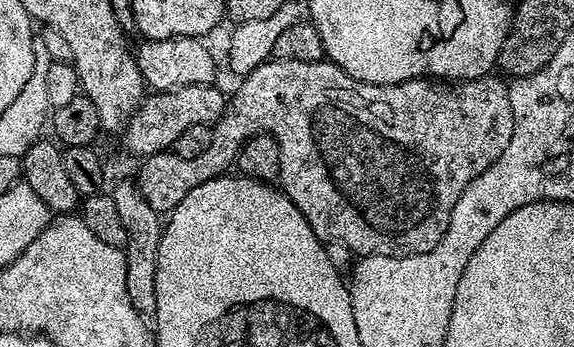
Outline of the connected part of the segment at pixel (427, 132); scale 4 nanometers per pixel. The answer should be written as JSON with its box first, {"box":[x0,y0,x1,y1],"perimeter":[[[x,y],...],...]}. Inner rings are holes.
{"box":[134,60,512,258],"perimeter":[[[269,60],[267,62],[263,62],[260,66],[255,66],[253,70],[249,70],[247,74],[243,75],[239,79],[240,87],[237,88],[236,94],[234,94],[232,97],[229,97],[227,99],[226,105],[220,115],[219,118],[216,119],[214,125],[211,127],[212,132],[212,139],[210,140],[210,144],[206,148],[206,152],[202,152],[202,156],[190,156],[189,158],[183,158],[182,156],[178,156],[177,154],[173,154],[171,152],[161,152],[158,154],[149,154],[147,157],[143,159],[144,162],[140,166],[140,175],[137,176],[137,178],[134,178],[134,185],[137,190],[139,190],[140,195],[144,198],[146,204],[150,208],[154,208],[158,212],[170,212],[174,207],[180,203],[182,200],[182,196],[186,196],[186,192],[190,192],[190,188],[198,188],[198,184],[206,184],[206,180],[210,180],[211,178],[219,178],[221,175],[225,173],[224,170],[227,168],[228,165],[232,162],[232,150],[233,154],[234,151],[239,147],[241,142],[245,142],[248,138],[251,138],[253,134],[259,134],[261,132],[268,134],[271,138],[274,137],[274,132],[270,132],[270,128],[266,128],[268,124],[272,126],[272,124],[276,124],[276,126],[292,126],[292,130],[280,130],[278,132],[278,136],[280,136],[280,139],[277,140],[277,145],[279,146],[279,160],[280,160],[280,172],[278,175],[278,186],[279,189],[283,190],[284,197],[287,199],[287,201],[293,202],[296,206],[296,209],[298,211],[299,217],[301,219],[305,218],[306,221],[308,221],[308,226],[310,229],[313,230],[314,233],[317,234],[320,238],[325,238],[328,242],[341,242],[342,245],[345,246],[348,250],[353,250],[354,253],[356,253],[356,256],[367,256],[370,254],[373,254],[374,256],[394,256],[395,258],[411,258],[414,254],[421,254],[422,252],[430,252],[430,248],[434,248],[437,246],[440,241],[442,240],[442,236],[446,232],[446,228],[448,227],[448,221],[450,220],[450,212],[454,208],[454,204],[458,204],[458,196],[462,196],[462,192],[466,187],[481,174],[482,172],[486,172],[486,168],[490,168],[492,165],[496,163],[497,160],[500,158],[501,152],[506,148],[506,144],[510,140],[510,132],[512,131],[512,113],[510,112],[510,96],[508,95],[508,86],[505,85],[505,83],[500,83],[498,79],[492,78],[493,76],[485,76],[482,78],[470,78],[467,80],[425,80],[422,78],[411,78],[410,80],[406,80],[405,82],[399,82],[398,84],[386,84],[385,86],[379,86],[378,84],[370,84],[369,82],[360,82],[357,78],[352,78],[346,71],[344,71],[342,68],[338,68],[334,63],[329,62],[327,60],[321,60],[319,62],[303,62],[302,60],[292,60],[291,62],[281,62],[279,60]],[[276,74],[336,74],[334,76],[334,80],[322,80],[322,90],[324,90],[324,98],[320,98],[320,108],[318,108],[318,112],[312,112],[312,104],[308,104],[308,102],[304,102],[304,98],[302,98],[302,102],[298,102],[300,98],[290,98],[290,114],[286,114],[288,118],[284,118],[284,116],[258,116],[258,112],[262,110],[262,104],[270,104],[270,92],[266,94],[266,88],[270,90],[274,90],[274,88],[278,88],[276,84],[268,84],[266,86],[266,78],[278,78]],[[238,106],[244,106],[246,110],[244,110],[244,116],[246,116],[246,120],[250,120],[254,126],[248,126],[250,128],[250,132],[244,128],[244,126],[240,126],[238,128]],[[310,120],[316,120],[318,122],[318,126],[320,128],[316,128],[316,130],[312,130],[310,128]]]}

